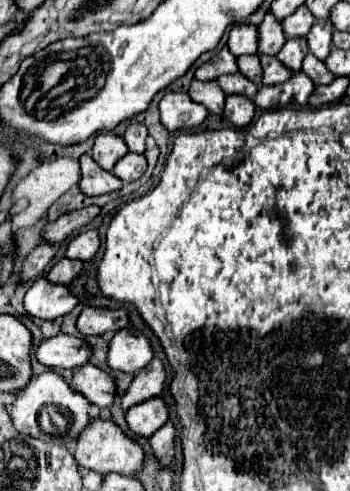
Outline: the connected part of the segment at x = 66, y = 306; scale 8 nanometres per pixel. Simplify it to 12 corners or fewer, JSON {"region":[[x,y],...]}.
{"region":[[45,276],[25,294],[27,314],[57,320],[79,304],[65,284]]}

